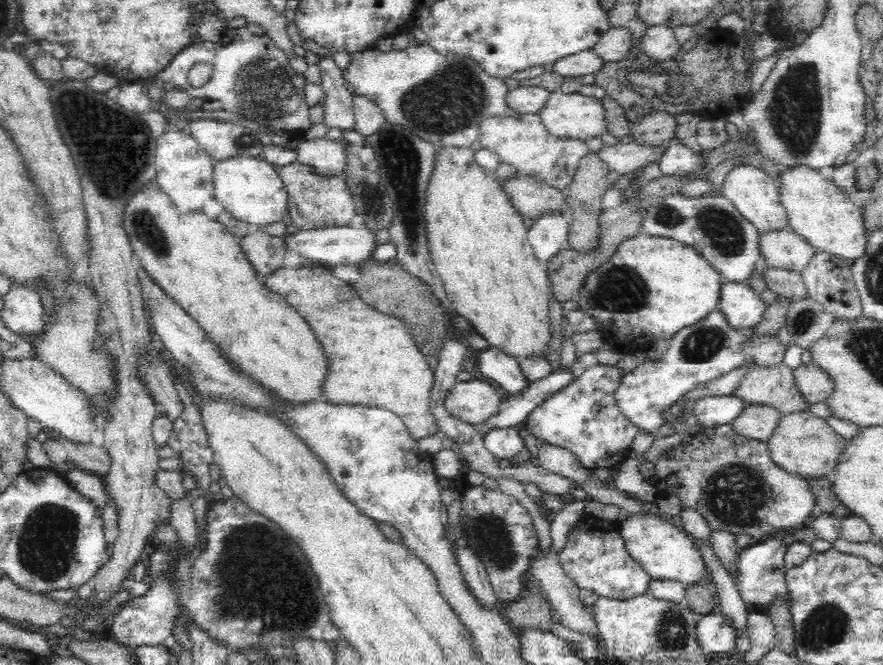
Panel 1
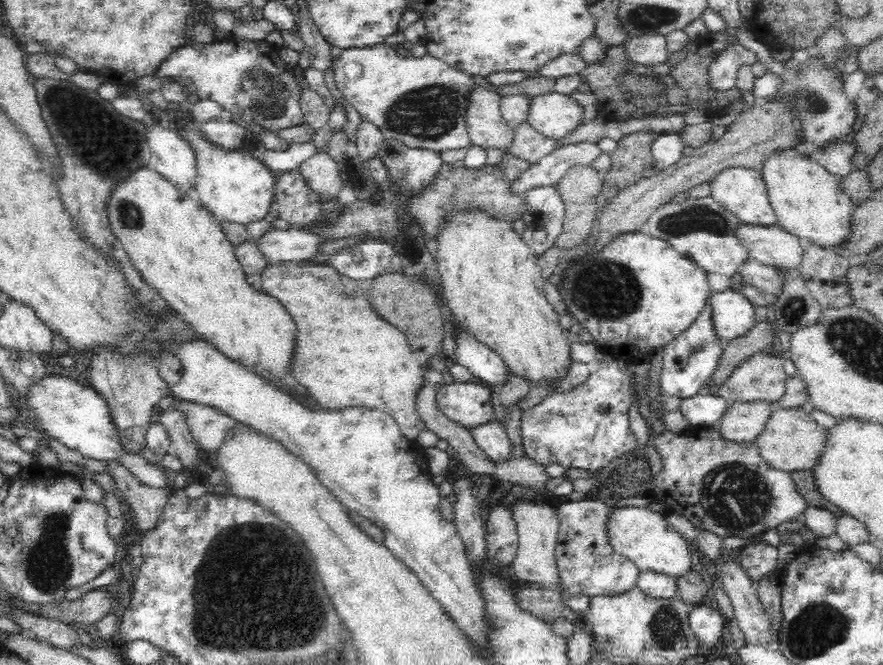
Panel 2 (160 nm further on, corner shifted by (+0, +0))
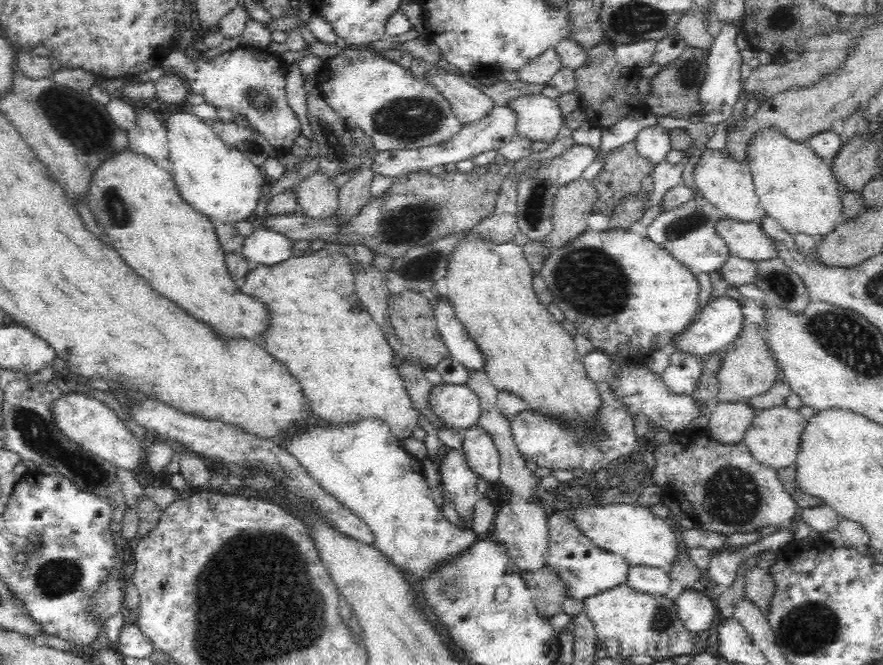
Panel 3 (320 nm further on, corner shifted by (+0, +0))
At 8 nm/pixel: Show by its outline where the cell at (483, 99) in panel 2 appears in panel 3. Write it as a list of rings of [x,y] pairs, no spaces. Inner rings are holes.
[[[428,64],[426,76],[450,101],[452,111],[455,112],[462,126],[486,118],[495,107],[491,96],[486,95],[476,86],[471,86],[464,79],[440,70],[435,65]]]

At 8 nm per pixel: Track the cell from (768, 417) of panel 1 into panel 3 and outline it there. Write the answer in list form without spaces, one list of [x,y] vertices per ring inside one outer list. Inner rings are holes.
[[[719,402],[716,409],[710,412],[710,423],[707,426],[712,439],[722,444],[743,442],[748,428],[752,427],[758,412],[745,402]]]

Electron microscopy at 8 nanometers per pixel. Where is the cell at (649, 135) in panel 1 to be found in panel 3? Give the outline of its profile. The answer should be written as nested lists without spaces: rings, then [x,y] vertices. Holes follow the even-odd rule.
[[[636,138],[618,146],[618,148],[608,151],[604,158],[604,166],[592,181],[597,190],[597,198],[592,212],[610,216],[617,202],[628,193],[641,189],[641,181],[645,176],[650,176],[655,166],[646,157],[638,153],[636,148]]]

